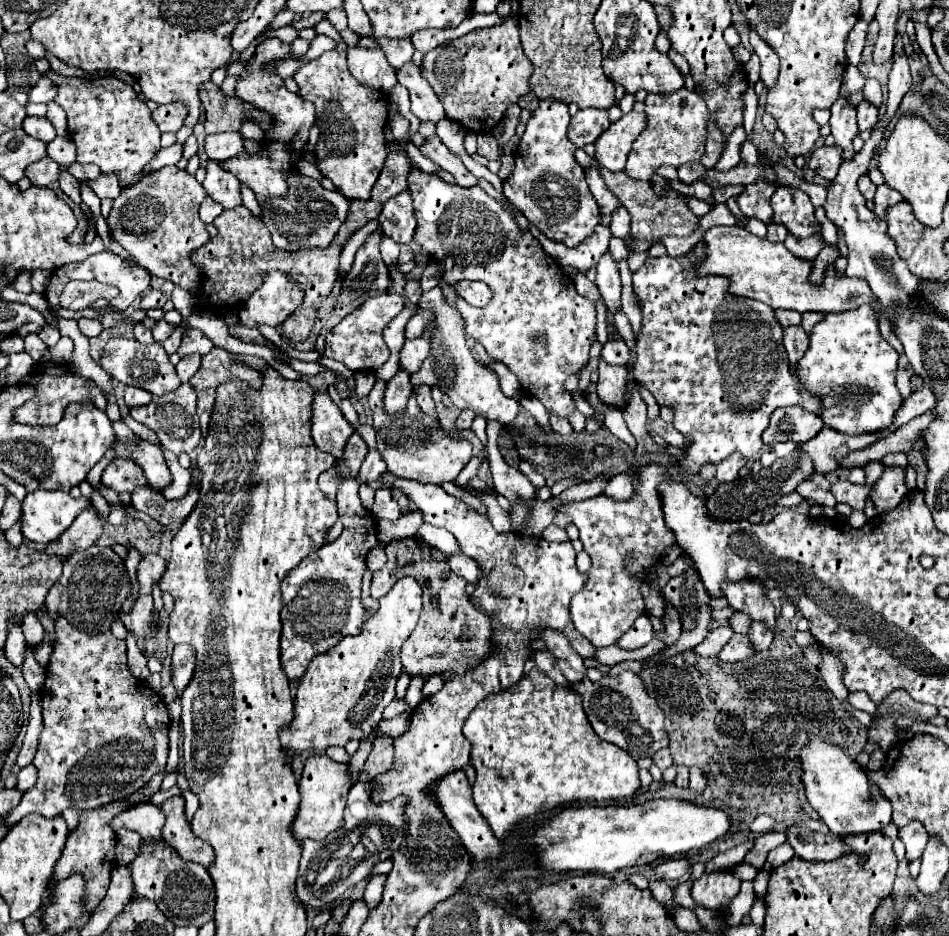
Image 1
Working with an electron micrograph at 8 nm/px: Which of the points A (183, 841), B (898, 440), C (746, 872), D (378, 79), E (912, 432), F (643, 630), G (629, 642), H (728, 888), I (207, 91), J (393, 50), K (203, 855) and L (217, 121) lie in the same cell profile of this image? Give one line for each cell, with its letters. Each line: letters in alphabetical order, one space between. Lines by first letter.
A K
B E
C
D
F G
H
I L
J

